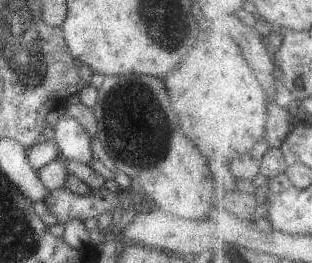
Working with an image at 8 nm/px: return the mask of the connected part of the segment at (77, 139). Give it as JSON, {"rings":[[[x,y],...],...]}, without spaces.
{"rings":[[[62,116],[56,126],[59,154],[66,160],[90,164],[93,160],[90,134],[70,116]]]}

